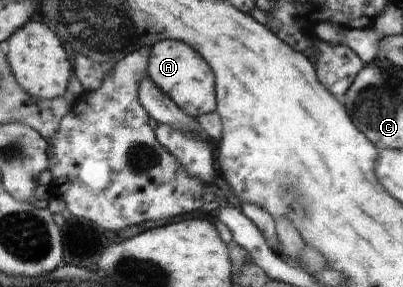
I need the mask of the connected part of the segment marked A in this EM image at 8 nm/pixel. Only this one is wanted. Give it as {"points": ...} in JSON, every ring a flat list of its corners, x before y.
{"points":[[163,40,150,48,148,78,188,116,200,117,216,110,214,75,203,58,183,42]]}

